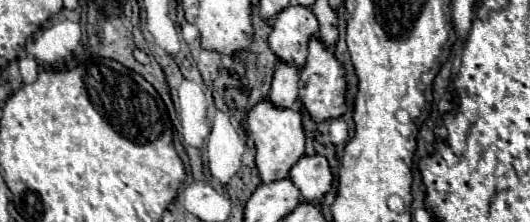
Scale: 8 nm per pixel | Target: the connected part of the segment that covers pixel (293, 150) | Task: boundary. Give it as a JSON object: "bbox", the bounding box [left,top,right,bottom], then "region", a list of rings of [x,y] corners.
{"bbox":[247,100,305,184],"region":[[[263,100],[247,114],[247,124],[249,124],[249,136],[253,138],[257,148],[255,164],[257,164],[261,182],[269,184],[275,180],[283,180],[289,174],[289,170],[297,164],[297,160],[305,154],[305,134],[301,126],[301,112],[291,108],[275,108],[271,106],[269,100]]]}

